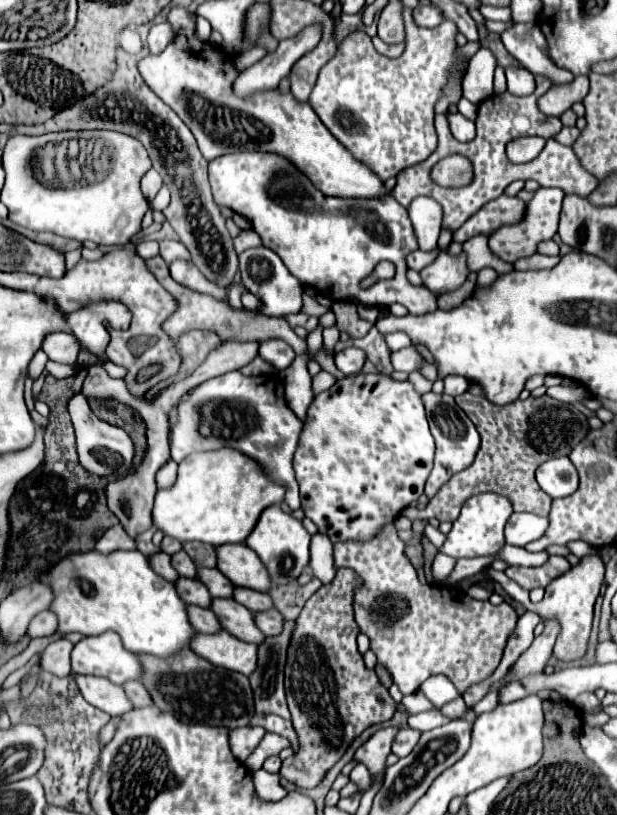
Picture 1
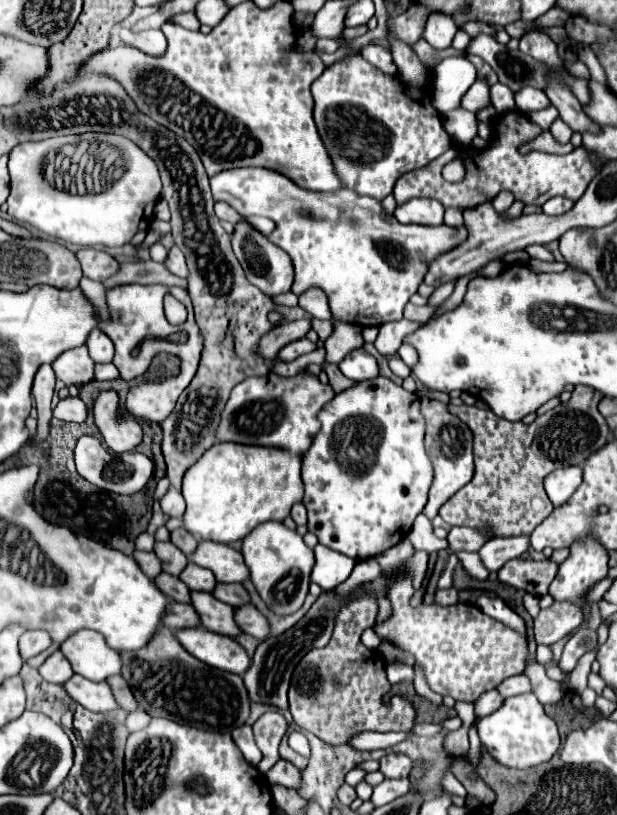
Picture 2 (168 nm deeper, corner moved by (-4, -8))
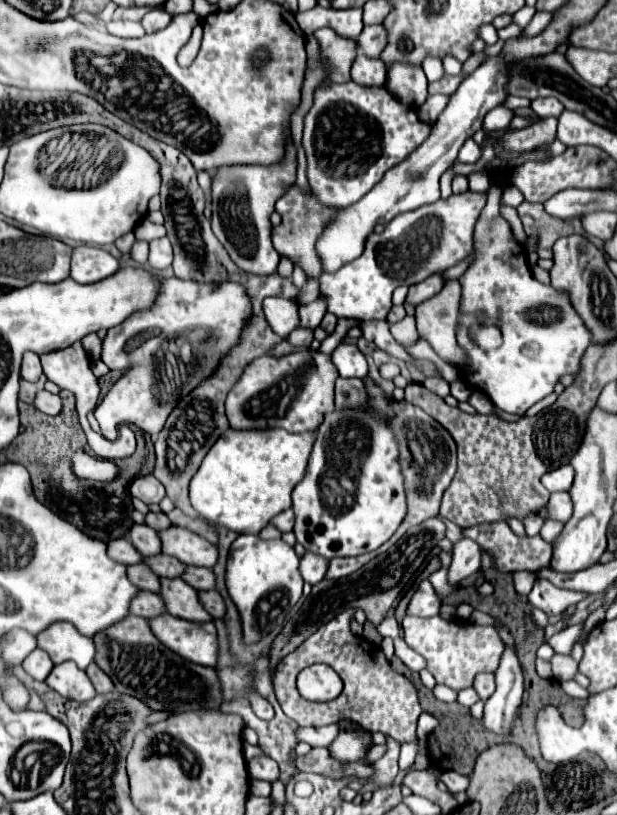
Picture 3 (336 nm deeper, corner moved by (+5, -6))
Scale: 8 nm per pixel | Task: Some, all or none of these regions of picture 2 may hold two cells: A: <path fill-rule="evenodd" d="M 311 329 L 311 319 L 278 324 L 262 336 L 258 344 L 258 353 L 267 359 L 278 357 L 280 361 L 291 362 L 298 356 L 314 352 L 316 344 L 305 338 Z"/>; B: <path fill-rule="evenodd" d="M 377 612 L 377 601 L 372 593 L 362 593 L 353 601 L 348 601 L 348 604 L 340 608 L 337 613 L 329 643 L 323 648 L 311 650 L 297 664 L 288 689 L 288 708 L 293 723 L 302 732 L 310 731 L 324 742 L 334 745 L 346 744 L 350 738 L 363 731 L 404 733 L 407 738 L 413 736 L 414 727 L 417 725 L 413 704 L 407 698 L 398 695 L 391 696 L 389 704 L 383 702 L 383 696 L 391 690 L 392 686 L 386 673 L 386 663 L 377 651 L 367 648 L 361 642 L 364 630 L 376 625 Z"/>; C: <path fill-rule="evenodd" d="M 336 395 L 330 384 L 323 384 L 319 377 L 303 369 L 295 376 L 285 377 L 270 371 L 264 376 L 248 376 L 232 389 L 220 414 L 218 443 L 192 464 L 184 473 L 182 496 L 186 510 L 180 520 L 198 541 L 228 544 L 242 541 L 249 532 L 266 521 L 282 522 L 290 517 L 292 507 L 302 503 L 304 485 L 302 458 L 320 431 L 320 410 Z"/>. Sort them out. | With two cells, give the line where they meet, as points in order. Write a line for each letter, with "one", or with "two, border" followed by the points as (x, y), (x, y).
A: two, border (304, 337), (287, 343), (277, 353), (278, 356)
B: one
C: two, border (218, 442), (226, 441), (277, 446), (302, 454)

